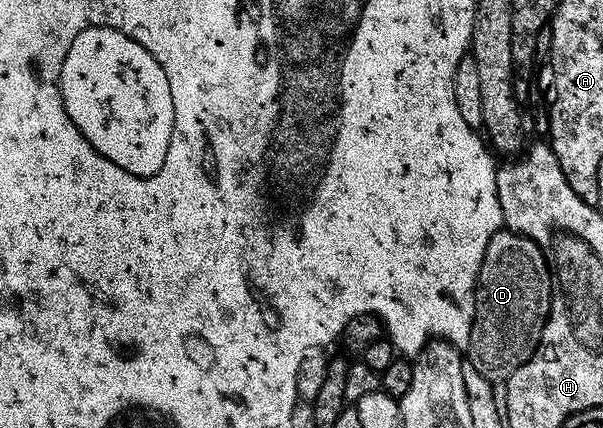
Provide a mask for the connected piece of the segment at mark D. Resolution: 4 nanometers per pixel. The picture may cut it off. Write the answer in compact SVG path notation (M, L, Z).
M501 228L496 235L492 235L492 239L488 239L488 247L484 251L484 259L480 263L480 271L478 272L478 284L474 287L474 321L470 324L470 340L468 348L470 348L470 357L468 353L468 364L476 367L476 371L480 371L480 375L484 375L484 379L495 383L505 383L512 375L512 371L516 371L516 367L520 367L524 363L528 363L528 359L536 351L536 347L540 343L540 335L544 331L544 323L550 314L550 300L554 297L554 282L552 280L552 266L548 260L548 253L543 246L539 245L533 237L525 237L519 233L513 233L511 229Z

